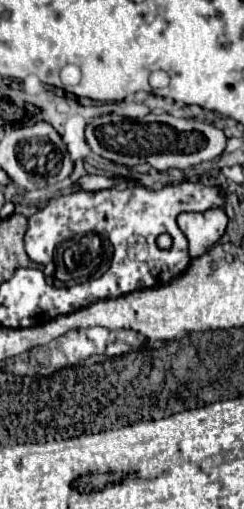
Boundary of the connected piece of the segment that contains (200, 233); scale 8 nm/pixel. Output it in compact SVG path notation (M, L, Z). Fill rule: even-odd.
M223 208L207 212L185 212L177 218L177 224L189 240L191 258L197 258L221 240L227 226L227 214Z

